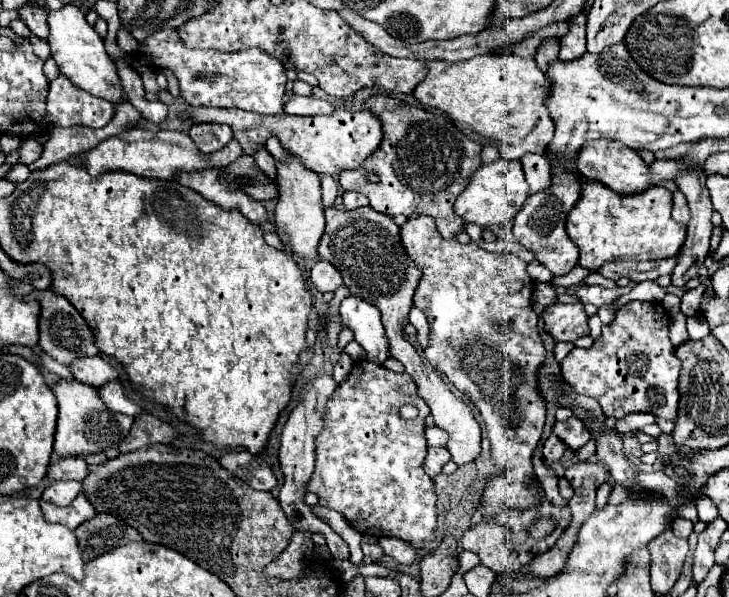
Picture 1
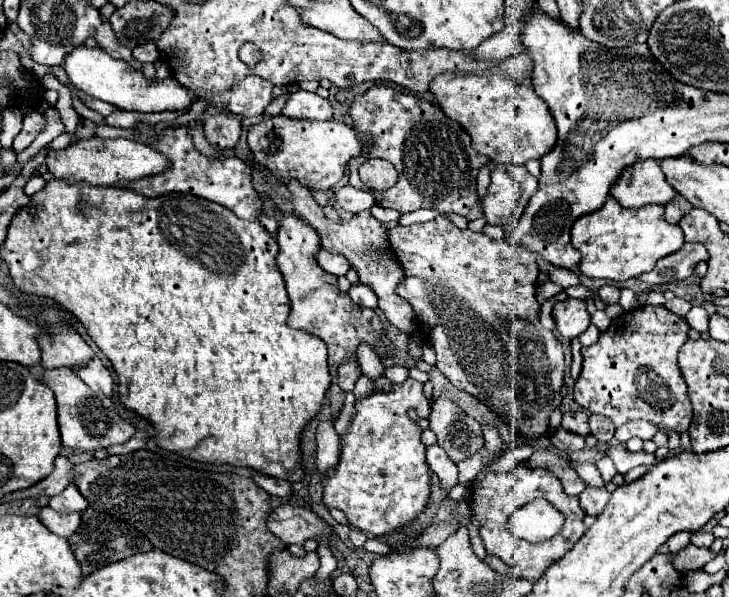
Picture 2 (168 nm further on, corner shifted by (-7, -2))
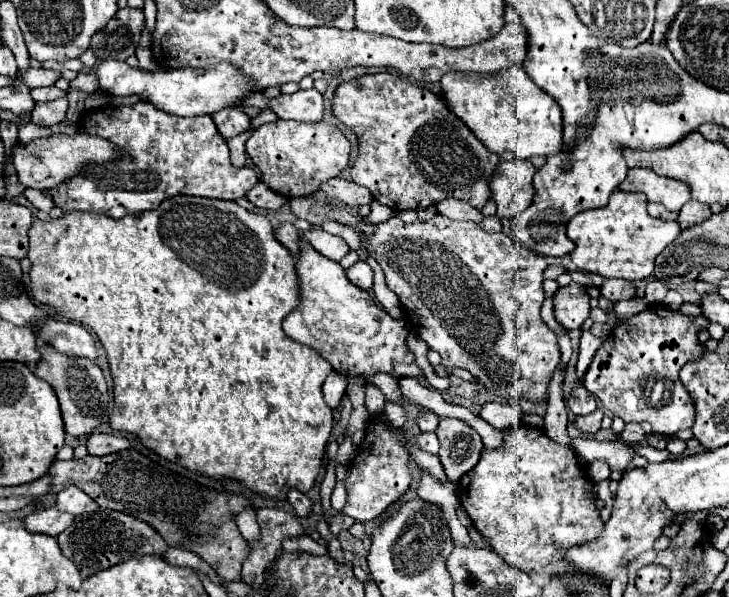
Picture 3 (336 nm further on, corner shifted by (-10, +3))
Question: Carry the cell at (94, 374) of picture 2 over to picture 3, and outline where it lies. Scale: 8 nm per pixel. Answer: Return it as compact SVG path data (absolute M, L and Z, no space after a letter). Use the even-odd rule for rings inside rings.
M50 319L42 325L42 337L50 337L50 345L68 355L68 357L84 357L100 367L100 355L96 347L96 339L88 329L78 323L64 323ZM78 351L78 355L76 355Z

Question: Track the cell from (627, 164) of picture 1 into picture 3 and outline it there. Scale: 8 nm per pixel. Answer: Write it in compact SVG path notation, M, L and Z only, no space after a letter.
M634 167L628 177L620 183L620 191L638 191L648 197L648 201L662 203L670 211L680 211L680 207L690 199L690 189L682 181L662 177L652 169Z

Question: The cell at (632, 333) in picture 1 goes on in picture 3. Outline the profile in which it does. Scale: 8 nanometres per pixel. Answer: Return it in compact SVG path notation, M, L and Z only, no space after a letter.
M652 305L640 313L636 313L630 319L622 319L616 323L616 327L610 331L608 339L598 347L582 383L588 393L592 393L612 415L624 419L626 423L636 421L648 421L652 425L652 431L658 435L672 437L682 429L690 429L696 421L696 407L682 385L678 373L686 361L694 361L700 357L700 343L698 343L698 331L708 325L706 317L688 317L680 311L666 309L664 305Z

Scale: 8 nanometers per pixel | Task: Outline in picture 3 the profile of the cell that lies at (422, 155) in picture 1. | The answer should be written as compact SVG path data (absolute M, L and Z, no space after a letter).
M394 73L364 75L348 83L340 83L334 101L334 115L358 137L358 159L352 167L352 181L370 189L372 197L382 205L402 211L402 209L426 209L442 199L454 197L482 209L490 197L488 183L500 159L490 153L468 129L468 125L458 119L446 103L432 91L416 87Z

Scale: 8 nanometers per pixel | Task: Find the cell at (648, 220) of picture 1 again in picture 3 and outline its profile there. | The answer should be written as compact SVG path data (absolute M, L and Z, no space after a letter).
M614 191L610 195L610 203L606 207L592 209L592 211L582 211L574 219L570 219L570 223L566 225L566 233L576 243L576 249L570 253L574 265L580 271L596 273L596 275L602 275L602 277L620 277L620 279L626 279L626 281L632 281L632 283L638 283L638 281L650 277L654 273L656 255L662 253L664 247L670 245L682 229L680 229L678 221L664 221L664 219L650 217L646 207L648 207L648 199L642 193Z

